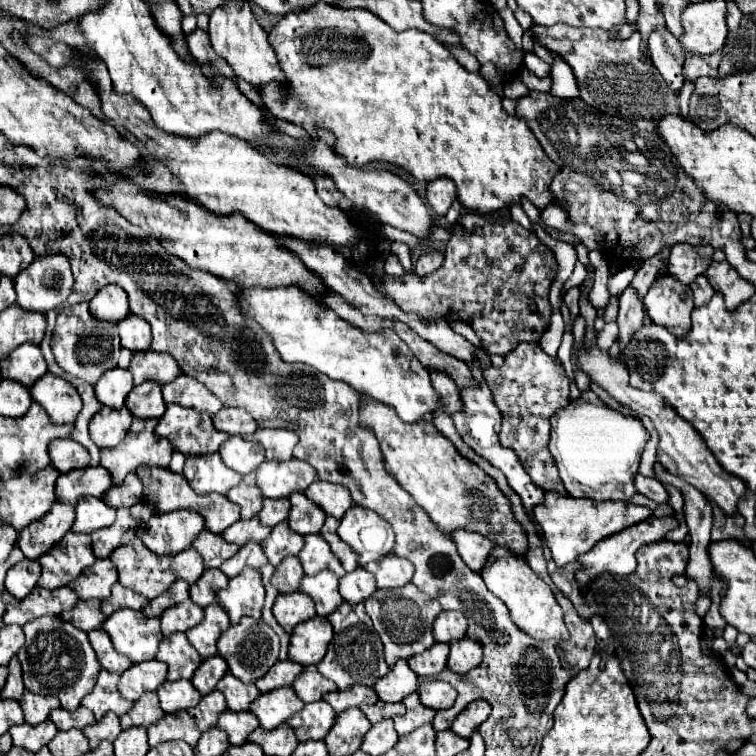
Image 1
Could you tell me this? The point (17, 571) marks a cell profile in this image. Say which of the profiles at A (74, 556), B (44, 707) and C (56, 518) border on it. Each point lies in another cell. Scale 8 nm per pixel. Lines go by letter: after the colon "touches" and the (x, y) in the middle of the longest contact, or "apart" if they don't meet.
A: touches (39, 573)
B: apart
C: touches (32, 559)

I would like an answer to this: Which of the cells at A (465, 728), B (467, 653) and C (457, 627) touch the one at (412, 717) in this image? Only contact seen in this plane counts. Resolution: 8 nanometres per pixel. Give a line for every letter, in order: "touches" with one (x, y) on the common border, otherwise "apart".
A: apart
B: apart
C: apart

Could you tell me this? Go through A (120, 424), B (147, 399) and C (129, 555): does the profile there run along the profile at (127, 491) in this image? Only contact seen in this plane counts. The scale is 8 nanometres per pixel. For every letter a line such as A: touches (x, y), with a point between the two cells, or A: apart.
A: apart
B: apart
C: apart

